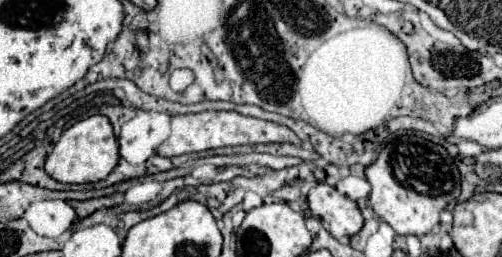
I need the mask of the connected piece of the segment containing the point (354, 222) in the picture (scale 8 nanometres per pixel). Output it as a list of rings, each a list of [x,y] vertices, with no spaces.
[[[315,184],[307,194],[307,202],[311,214],[325,222],[325,228],[333,238],[353,236],[363,228],[359,206],[329,184]]]

